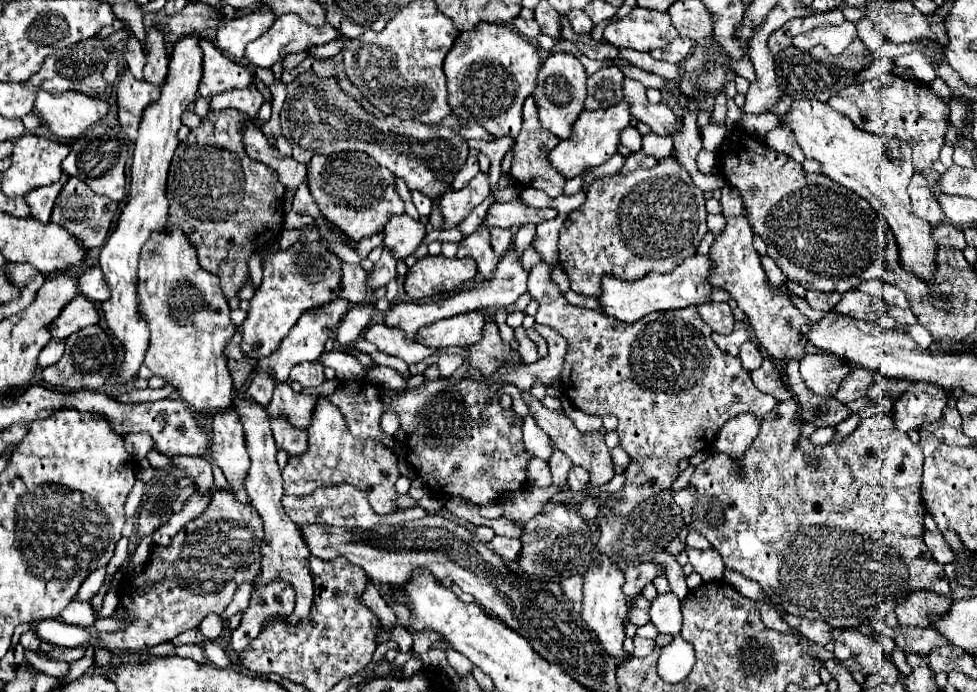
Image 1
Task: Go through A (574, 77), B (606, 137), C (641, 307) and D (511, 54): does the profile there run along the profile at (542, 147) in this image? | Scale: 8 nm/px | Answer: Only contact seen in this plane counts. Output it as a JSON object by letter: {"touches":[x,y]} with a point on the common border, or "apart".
{"A":{"touches":[541,121]},"B":{"touches":[551,164]},"C":"apart","D":{"touches":[521,116]}}

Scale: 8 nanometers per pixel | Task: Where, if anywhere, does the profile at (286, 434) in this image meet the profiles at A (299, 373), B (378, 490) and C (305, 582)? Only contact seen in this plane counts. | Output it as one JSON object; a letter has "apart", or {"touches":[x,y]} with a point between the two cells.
{"A":"apart","B":{"touches":[307,446]},"C":{"touches":[273,435]}}

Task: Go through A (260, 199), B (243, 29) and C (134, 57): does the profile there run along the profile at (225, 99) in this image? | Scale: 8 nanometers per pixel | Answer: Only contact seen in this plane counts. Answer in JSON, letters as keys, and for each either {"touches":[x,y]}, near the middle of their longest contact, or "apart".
{"A":{"touches":[231,108]},"B":"apart","C":"apart"}

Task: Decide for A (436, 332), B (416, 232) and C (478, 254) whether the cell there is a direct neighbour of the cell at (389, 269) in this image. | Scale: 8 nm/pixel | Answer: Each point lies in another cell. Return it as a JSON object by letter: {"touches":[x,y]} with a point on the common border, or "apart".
{"A":"apart","B":{"touches":[391,252]},"C":"apart"}

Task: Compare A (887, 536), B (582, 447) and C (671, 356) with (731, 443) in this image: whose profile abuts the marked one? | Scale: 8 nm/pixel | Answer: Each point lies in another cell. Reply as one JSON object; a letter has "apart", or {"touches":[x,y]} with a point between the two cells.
{"A":{"touches":[747,447]},"B":"apart","C":{"touches":[732,418]}}

